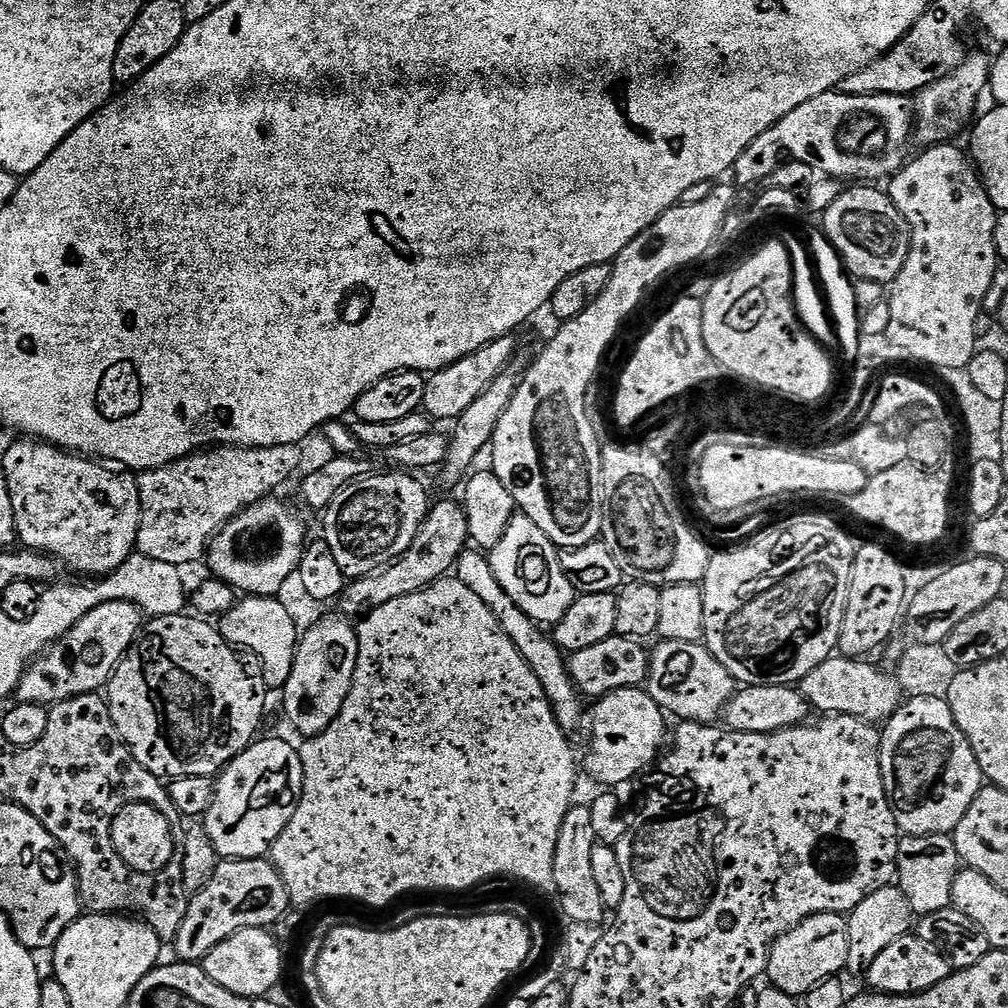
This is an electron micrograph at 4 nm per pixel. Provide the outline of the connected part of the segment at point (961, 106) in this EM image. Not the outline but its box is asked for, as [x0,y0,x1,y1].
[914,52,993,146]

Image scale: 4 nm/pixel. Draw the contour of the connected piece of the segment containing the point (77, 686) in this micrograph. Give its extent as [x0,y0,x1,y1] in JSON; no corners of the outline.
[15,600,146,706]

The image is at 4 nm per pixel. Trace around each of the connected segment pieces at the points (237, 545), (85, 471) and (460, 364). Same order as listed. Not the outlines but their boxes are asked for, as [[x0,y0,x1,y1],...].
[[206,494,309,596],[2,438,140,578],[423,335,516,422]]

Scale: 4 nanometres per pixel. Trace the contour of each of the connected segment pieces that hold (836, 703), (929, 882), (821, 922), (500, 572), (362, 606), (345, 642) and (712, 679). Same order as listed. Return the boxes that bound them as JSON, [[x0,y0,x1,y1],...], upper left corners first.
[[798,654,906,722],[895,836,962,917],[766,912,850,998],[490,514,578,626],[338,500,470,618],[282,619,360,738],[646,640,738,724]]

